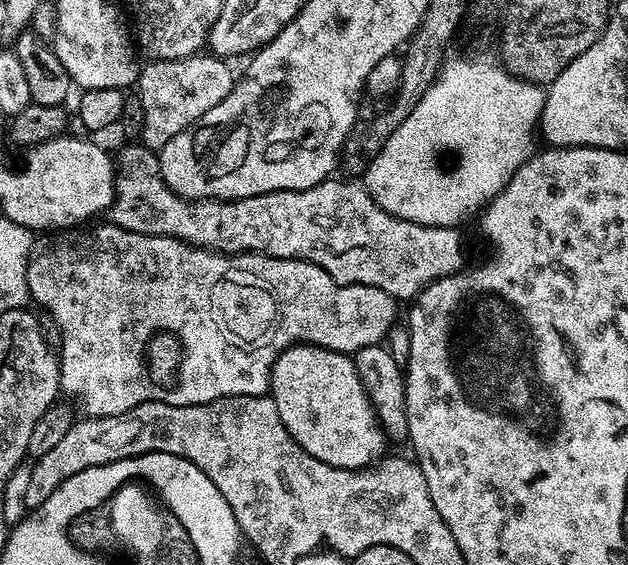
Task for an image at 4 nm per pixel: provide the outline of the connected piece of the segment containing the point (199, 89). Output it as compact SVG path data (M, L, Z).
M194 55L170 61L148 62L149 66L140 70L135 86L135 94L142 101L143 127L139 134L140 144L159 151L179 131L191 127L211 107L219 107L223 99L233 90L235 73L229 70L230 62L212 55Z

